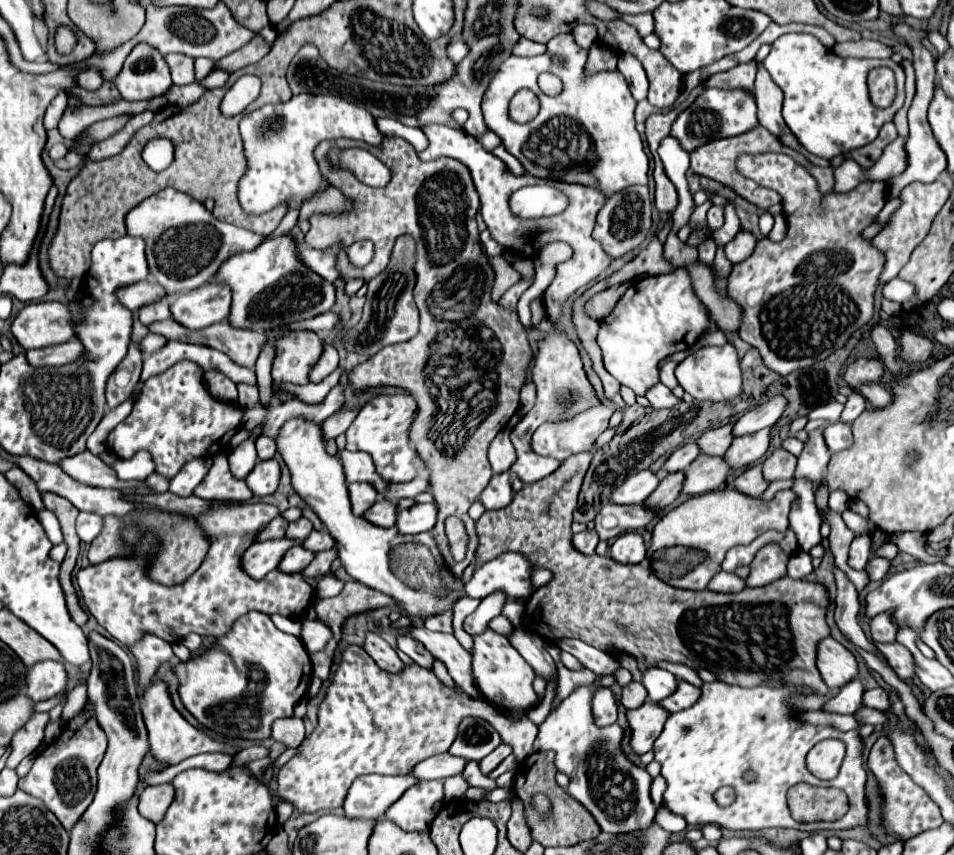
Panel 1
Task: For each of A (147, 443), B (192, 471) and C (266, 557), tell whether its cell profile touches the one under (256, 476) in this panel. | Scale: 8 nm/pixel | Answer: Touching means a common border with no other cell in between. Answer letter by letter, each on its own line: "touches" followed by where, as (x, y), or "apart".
A: apart
B: apart
C: apart

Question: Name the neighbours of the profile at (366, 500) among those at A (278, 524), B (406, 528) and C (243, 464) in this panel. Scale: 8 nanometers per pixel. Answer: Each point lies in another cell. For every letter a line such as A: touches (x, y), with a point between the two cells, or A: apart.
A: apart
B: apart
C: apart

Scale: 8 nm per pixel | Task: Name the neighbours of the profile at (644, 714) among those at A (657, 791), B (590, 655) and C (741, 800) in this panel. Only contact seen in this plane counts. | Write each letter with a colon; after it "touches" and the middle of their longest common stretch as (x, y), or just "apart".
A: apart
B: apart
C: touches (660, 732)

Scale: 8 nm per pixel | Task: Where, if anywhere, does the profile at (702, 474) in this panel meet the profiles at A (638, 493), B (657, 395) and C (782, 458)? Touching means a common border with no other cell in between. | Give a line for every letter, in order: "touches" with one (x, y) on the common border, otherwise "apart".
A: apart
B: apart
C: apart

